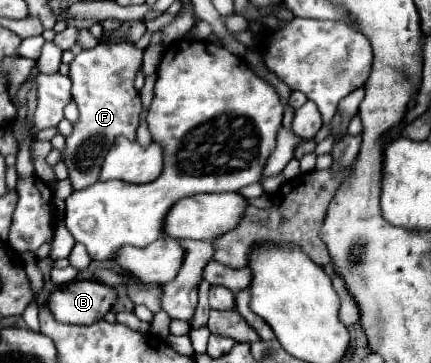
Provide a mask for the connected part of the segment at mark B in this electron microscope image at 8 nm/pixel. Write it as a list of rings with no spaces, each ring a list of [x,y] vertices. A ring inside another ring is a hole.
[[[73,281],[57,287],[49,297],[49,309],[61,323],[91,325],[101,321],[117,301],[117,291],[99,281]]]

